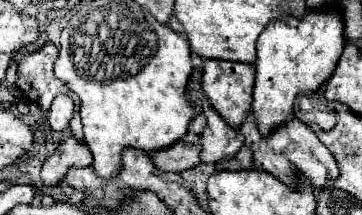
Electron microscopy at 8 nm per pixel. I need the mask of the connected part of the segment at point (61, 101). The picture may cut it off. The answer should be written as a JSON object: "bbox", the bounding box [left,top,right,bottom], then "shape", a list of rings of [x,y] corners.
{"bbox":[48,96,74,132],"shape":[[[56,96],[50,108],[50,116],[48,116],[48,124],[52,126],[54,132],[64,132],[72,120],[74,114],[74,102],[70,96]]]}

